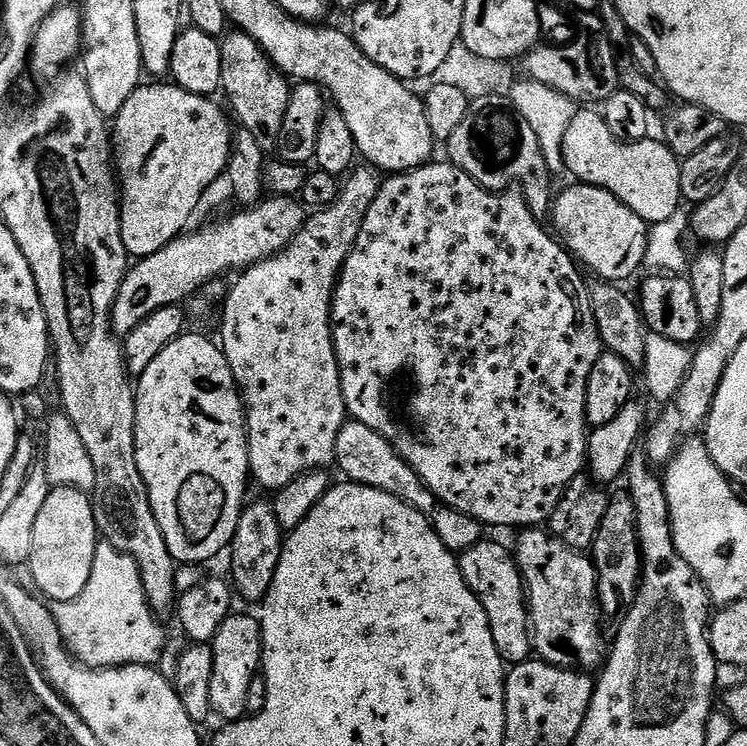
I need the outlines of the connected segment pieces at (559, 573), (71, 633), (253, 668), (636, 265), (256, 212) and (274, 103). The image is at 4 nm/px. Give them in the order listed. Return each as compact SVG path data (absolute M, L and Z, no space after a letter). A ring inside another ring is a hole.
M524 530L514 547L516 565L524 579L524 591L528 599L528 623L532 629L532 647L535 655L547 664L573 670L599 669L606 660L606 640L600 633L600 605L596 602L596 566L591 555L568 548L561 540L544 530Z
M96 545L88 588L74 602L76 620L57 619L64 647L88 668L122 668L126 664L155 665L164 652L161 621L152 613L134 558L114 546Z
M233 611L222 626L218 626L218 634L214 634L210 643L214 654L214 674L210 674L210 706L217 717L221 716L221 721L243 720L249 715L250 682L254 682L261 671L264 659L260 621L255 615Z
M579 182L573 183L573 185L573 188L566 189L561 196L559 193L553 199L550 221L552 220L551 227L554 229L555 235L563 241L569 253L585 269L588 267L601 281L624 282L620 280L630 279L639 268L645 267L650 229L648 221L642 219L638 214L634 214L634 210L630 210L630 206L626 206L617 196L610 194L605 188Z
M269 195L260 203L249 207L247 210L236 210L233 216L212 224L209 228L200 228L197 232L189 231L171 240L158 254L137 259L124 275L124 281L120 287L120 293L112 307L112 330L117 337L125 338L134 330L140 322L150 317L155 311L164 307L183 305L183 300L188 300L192 295L199 293L204 285L220 278L223 272L235 273L237 270L252 267L253 264L268 260L272 256L284 251L289 242L300 232L306 219L306 208L299 199L290 196Z
M232 30L220 40L222 50L222 96L232 107L231 115L238 120L239 127L248 130L265 154L272 154L280 147L282 122L286 118L286 106L290 102L290 81L272 60L244 32Z

